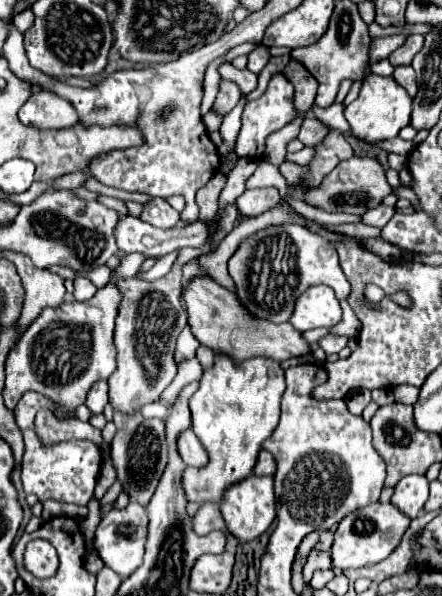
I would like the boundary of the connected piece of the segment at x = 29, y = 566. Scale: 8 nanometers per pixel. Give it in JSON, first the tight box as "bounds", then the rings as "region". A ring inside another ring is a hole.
{"bounds":[24,540,58,578],"region":[[[33,540],[28,543],[24,552],[24,568],[36,578],[50,578],[58,570],[58,556],[46,540]],[[40,544],[40,546],[34,546]]]}

